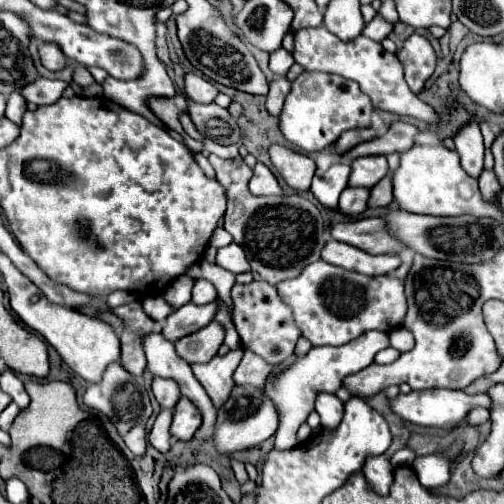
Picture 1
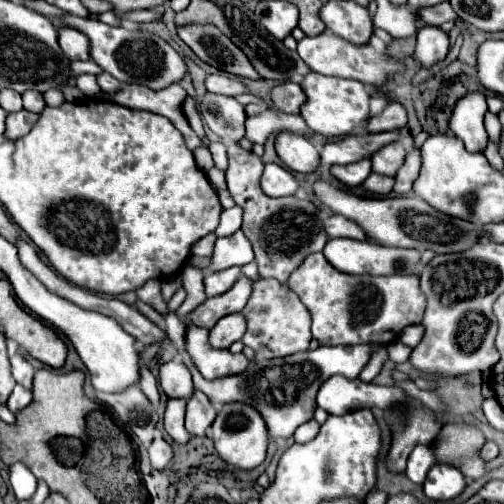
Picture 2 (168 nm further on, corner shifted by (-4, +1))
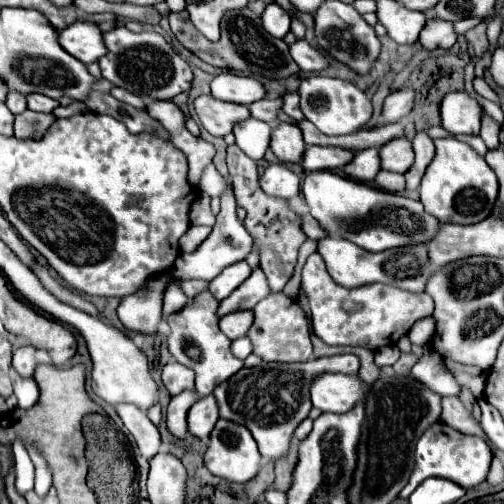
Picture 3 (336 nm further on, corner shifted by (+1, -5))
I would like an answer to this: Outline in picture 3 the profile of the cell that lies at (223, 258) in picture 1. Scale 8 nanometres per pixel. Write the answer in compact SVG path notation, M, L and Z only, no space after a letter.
M227 186L227 190L221 194L221 212L217 214L217 222L213 226L213 232L209 238L191 254L179 254L177 262L173 264L173 276L179 280L189 280L189 278L199 278L199 280L213 280L223 268L245 260L253 250L253 240L249 232L245 230L243 222L237 220L235 216L235 198L233 198L233 188Z

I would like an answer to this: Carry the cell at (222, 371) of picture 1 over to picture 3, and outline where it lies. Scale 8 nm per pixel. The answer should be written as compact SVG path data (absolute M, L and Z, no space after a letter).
M205 290L195 296L193 304L187 304L185 310L169 316L169 320L167 320L167 324L171 328L171 334L167 338L169 352L179 364L183 364L195 372L195 390L199 396L211 394L219 382L225 382L227 378L231 378L235 372L239 372L243 368L243 360L235 358L229 350L231 340L217 326L217 322L219 322L219 318L215 316L217 306L219 306L219 300L215 300Z

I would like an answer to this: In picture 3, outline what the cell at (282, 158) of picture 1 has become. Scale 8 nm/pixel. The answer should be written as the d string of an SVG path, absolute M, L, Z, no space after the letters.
M281 122L271 134L271 150L279 158L279 162L299 164L303 160L305 142L301 138L301 130L295 124Z

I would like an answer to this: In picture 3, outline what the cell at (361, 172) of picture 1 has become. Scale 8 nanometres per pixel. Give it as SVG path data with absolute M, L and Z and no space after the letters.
M405 138L389 140L385 146L379 148L379 156L381 156L381 170L389 172L405 174L413 164L413 148L411 142Z

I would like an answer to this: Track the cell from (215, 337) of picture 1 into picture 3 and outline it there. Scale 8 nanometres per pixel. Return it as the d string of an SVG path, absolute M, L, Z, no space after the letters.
M243 310L243 312L223 316L219 322L219 328L229 340L237 340L247 334L247 330L251 328L251 322L253 322L251 310Z

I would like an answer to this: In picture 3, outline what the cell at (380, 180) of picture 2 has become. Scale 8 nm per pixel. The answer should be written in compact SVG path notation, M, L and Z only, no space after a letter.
M381 170L381 172L375 176L375 186L377 186L379 190L385 190L385 192L403 194L403 190L405 190L405 178L403 178L401 174Z

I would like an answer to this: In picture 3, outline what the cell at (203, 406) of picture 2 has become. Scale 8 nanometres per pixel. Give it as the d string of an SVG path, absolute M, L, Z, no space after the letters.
M209 394L205 398L199 398L191 408L189 408L189 414L187 414L187 426L189 426L189 432L195 436L195 438L201 438L205 440L215 422L219 418L219 412L217 412L217 402L215 398Z

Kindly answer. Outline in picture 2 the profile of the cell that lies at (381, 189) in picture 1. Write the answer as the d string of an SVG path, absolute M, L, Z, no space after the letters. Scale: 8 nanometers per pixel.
M412 148L406 156L406 162L404 166L398 170L396 174L396 184L394 184L394 192L396 194L408 194L412 190L412 184L414 180L418 178L418 172L420 172L420 166L422 166L422 156L420 156L420 150L418 148Z

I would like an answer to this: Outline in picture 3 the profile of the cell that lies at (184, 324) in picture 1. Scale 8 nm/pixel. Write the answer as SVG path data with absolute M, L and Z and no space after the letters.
M261 268L253 270L251 276L237 288L233 290L225 300L219 302L217 316L225 316L237 310L251 310L259 300L263 300L269 294L269 286L265 280L265 274L261 274Z

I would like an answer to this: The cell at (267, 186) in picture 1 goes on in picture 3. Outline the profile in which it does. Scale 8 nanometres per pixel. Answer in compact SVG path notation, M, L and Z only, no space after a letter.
M271 164L261 176L261 188L267 196L289 200L299 194L299 178L285 164Z

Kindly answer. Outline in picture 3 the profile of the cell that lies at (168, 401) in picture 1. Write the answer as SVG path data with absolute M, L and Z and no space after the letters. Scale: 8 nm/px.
M171 360L169 364L163 366L161 380L163 380L163 384L171 396L177 396L179 392L185 392L185 390L195 390L193 370L177 364L175 360Z

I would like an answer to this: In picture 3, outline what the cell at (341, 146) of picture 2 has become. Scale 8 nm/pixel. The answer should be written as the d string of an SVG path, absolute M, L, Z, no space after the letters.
M307 146L303 154L301 166L305 170L335 170L353 160L355 152L347 148L333 148L333 146Z

